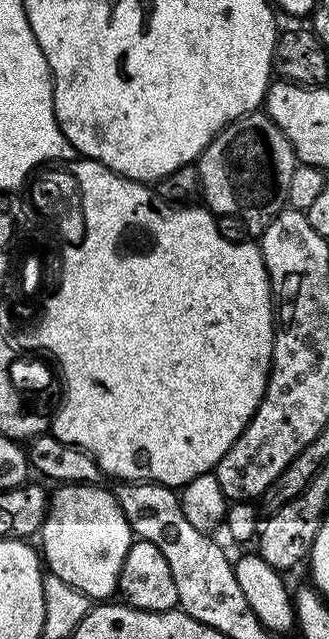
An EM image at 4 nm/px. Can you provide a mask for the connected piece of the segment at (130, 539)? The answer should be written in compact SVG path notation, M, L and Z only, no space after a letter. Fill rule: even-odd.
M97 483L58 484L54 488L57 490L52 490L49 510L39 534L39 549L48 572L97 603L112 598L109 596L118 592L123 559L127 559L127 551L135 540L133 529L127 523L116 496L101 487Z

